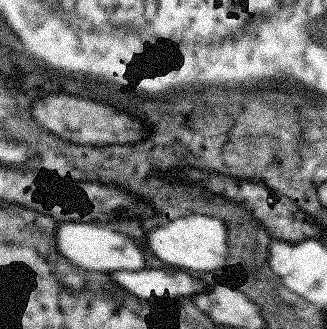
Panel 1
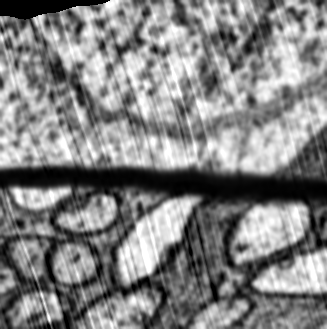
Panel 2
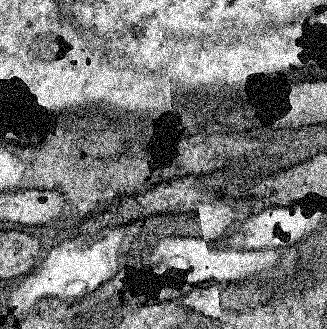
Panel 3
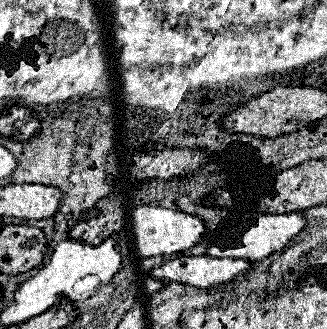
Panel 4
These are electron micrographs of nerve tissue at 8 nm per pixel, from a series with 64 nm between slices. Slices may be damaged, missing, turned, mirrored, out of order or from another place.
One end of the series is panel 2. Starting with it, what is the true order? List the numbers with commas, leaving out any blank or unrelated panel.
2, 3, 4, 1

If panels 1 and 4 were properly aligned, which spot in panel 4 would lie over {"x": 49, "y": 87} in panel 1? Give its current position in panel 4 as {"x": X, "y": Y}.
{"x": 299, "y": 82}

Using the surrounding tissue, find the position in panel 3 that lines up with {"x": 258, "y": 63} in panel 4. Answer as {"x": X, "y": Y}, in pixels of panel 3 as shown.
{"x": 268, "y": 57}

